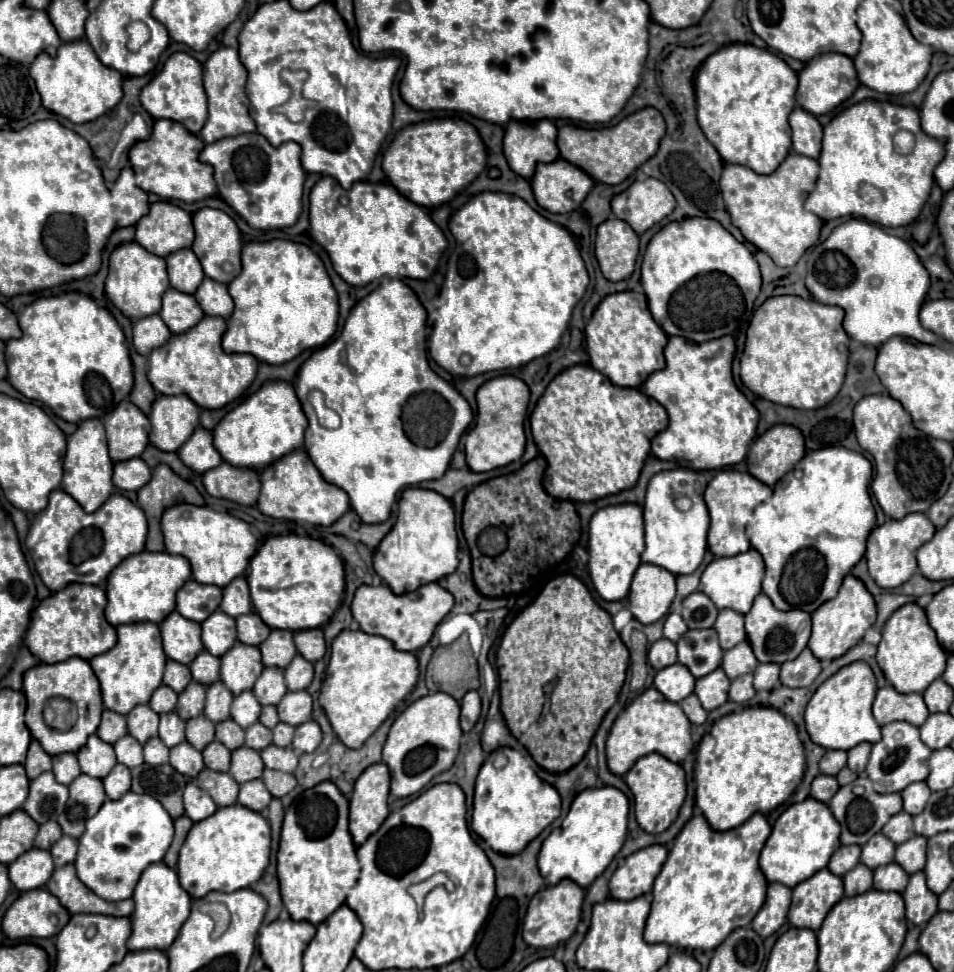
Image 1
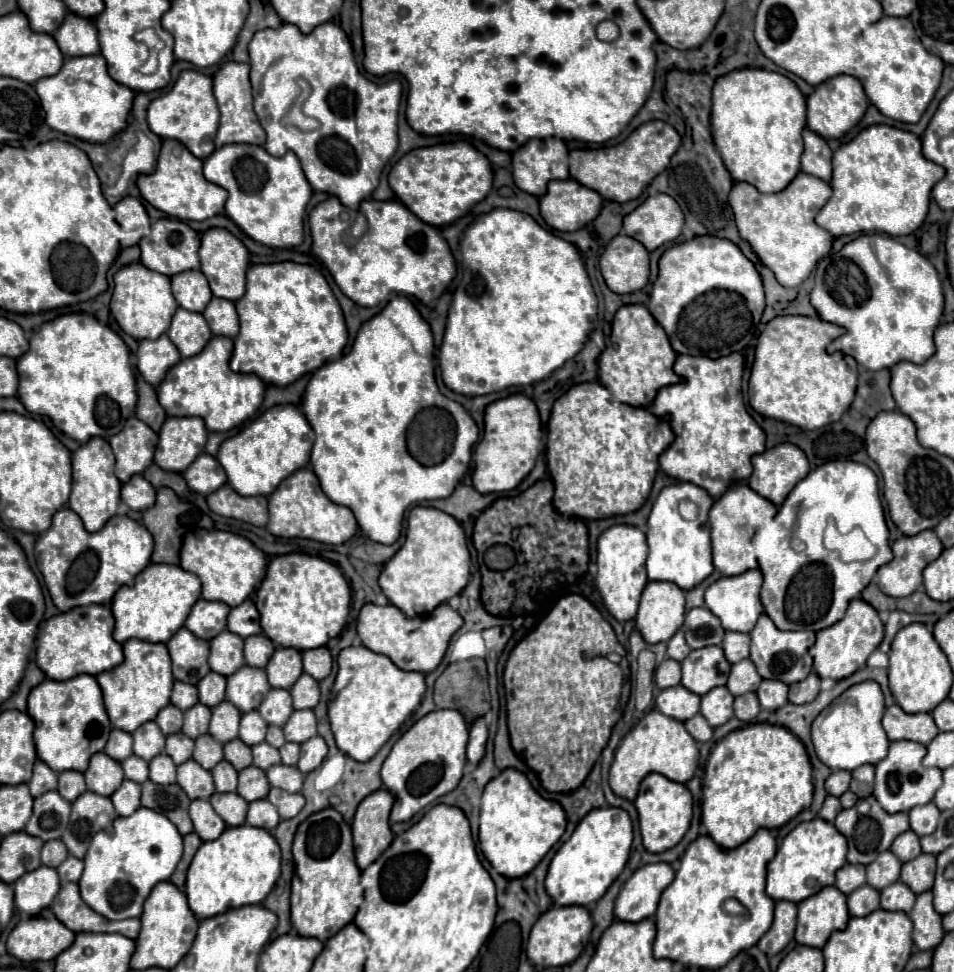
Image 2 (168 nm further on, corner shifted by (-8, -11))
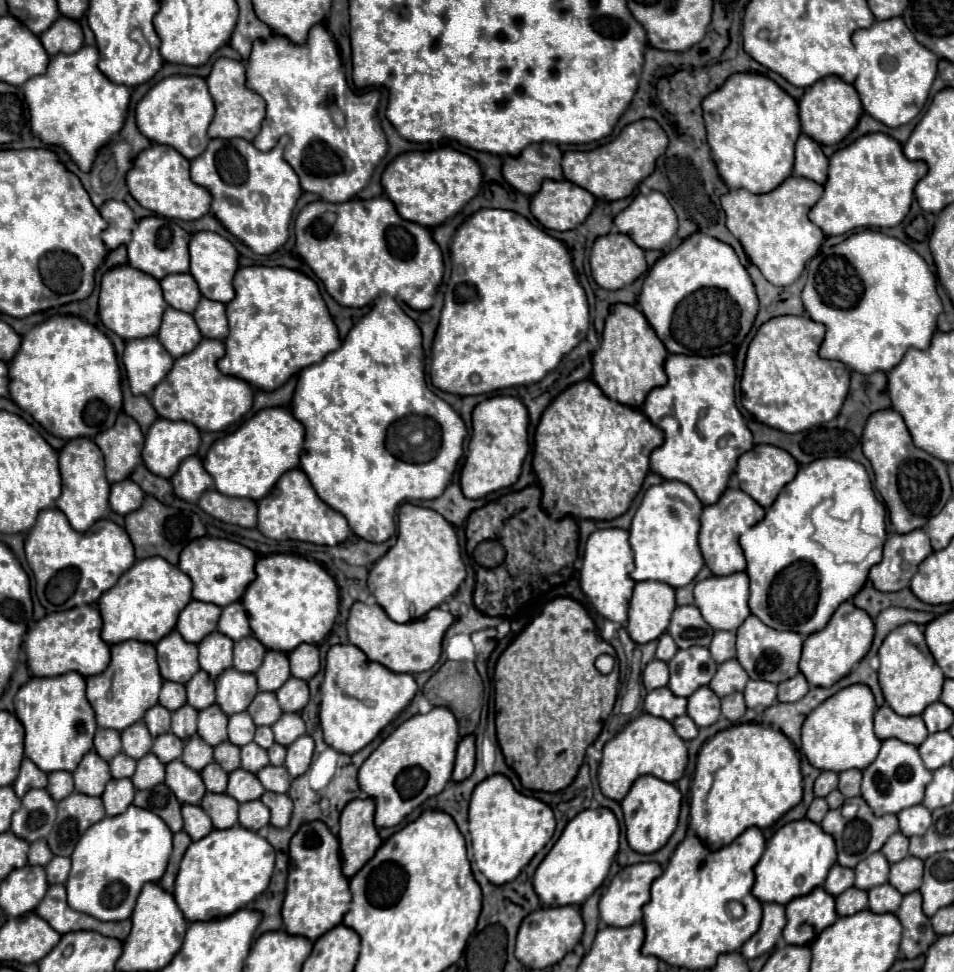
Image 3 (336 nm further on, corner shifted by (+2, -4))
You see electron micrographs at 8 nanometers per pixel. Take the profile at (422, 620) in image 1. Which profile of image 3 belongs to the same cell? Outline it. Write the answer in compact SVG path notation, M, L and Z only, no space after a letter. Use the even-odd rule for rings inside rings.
M356 602L350 608L348 618L348 638L354 646L358 646L370 660L380 662L392 672L406 672L406 674L418 674L430 670L442 656L442 638L446 630L452 624L452 614L444 612L440 608L434 608L428 612L428 616L418 618L414 622L396 624L386 616L386 612L374 604L366 606L362 602Z

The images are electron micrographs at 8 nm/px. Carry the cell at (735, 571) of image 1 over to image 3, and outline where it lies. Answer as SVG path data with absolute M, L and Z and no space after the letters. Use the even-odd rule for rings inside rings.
M736 572L730 576L712 576L696 584L696 606L712 630L736 632L750 616L748 576Z

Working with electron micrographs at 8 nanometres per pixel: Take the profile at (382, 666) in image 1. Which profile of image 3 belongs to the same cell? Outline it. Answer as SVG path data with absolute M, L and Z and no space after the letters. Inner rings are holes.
M338 644L328 650L324 682L320 686L320 726L326 730L326 744L338 752L354 754L370 744L414 698L418 686L412 674L396 674L372 662L354 644Z

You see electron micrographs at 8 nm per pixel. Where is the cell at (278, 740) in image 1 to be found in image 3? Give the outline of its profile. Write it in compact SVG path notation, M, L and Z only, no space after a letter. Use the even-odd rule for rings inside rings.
M274 744L268 750L268 756L270 756L270 764L272 766L282 766L284 764L284 758L286 758L286 748L282 748L280 744Z

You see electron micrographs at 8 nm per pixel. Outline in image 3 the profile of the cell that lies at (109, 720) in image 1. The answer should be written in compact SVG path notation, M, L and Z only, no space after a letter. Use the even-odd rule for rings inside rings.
M100 728L100 730L96 732L96 738L94 738L94 750L96 750L96 754L98 754L102 760L110 762L116 754L122 752L120 734L118 734L118 732L110 732L110 730L106 730L106 728Z

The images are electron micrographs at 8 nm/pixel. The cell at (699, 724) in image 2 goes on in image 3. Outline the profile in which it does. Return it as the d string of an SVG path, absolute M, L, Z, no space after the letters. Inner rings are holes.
M680 716L678 720L672 722L676 734L682 738L682 740L694 740L698 736L698 726L694 724L694 720L690 716Z

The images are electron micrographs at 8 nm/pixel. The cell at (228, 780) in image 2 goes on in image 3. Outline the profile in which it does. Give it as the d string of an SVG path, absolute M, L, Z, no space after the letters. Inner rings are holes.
M216 762L208 764L208 766L200 772L200 776L202 776L208 792L214 792L214 794L224 794L224 792L226 792L228 774L226 774Z

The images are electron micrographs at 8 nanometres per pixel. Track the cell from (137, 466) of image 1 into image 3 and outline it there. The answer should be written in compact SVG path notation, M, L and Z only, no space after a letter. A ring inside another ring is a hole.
M122 480L110 488L110 508L116 514L126 516L138 510L142 506L142 500L144 500L142 488L132 480Z

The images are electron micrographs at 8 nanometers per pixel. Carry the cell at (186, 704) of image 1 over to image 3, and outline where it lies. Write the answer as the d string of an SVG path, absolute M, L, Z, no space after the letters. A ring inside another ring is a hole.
M190 704L182 706L172 714L172 734L180 740L188 740L196 734L196 718L198 710L194 710Z

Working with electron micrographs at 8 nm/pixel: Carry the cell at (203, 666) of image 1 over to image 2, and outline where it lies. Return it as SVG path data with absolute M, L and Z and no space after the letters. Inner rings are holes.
M210 671L204 679L200 679L198 695L200 695L200 703L204 703L208 707L214 707L216 703L224 701L224 697L226 697L226 677Z

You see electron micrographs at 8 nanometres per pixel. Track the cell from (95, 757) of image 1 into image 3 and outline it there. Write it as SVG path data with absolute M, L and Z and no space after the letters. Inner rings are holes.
M90 750L82 758L80 766L72 772L72 776L76 792L86 796L102 796L106 782L112 778L108 762L102 760L94 750Z

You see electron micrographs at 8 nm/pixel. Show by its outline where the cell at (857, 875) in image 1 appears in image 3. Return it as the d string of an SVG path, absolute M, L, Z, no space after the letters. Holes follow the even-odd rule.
M848 888L840 896L836 896L836 910L840 916L852 916L854 912L862 912L868 908L868 894L858 888Z

